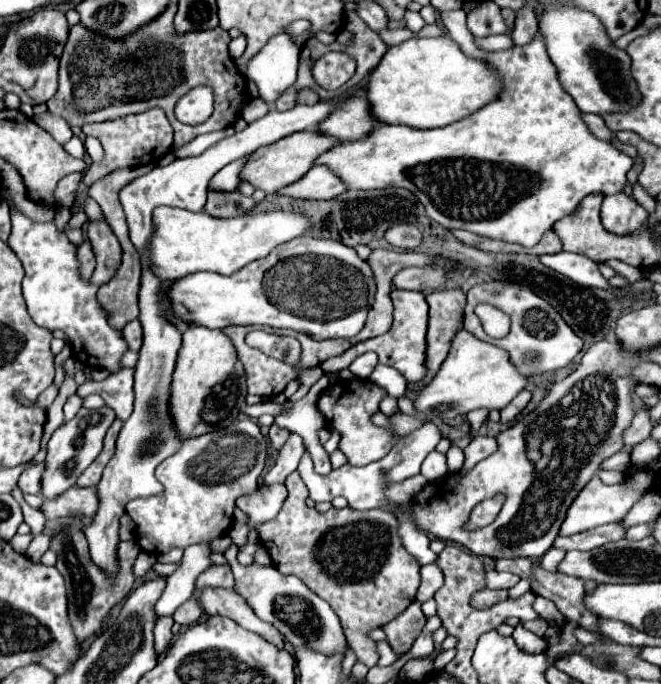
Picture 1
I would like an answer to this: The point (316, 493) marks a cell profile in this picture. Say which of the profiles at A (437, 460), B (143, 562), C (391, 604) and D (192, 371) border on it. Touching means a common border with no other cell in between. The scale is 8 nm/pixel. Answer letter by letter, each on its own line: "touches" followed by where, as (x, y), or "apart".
A: touches (424, 459)
B: apart
C: touches (369, 509)
D: apart

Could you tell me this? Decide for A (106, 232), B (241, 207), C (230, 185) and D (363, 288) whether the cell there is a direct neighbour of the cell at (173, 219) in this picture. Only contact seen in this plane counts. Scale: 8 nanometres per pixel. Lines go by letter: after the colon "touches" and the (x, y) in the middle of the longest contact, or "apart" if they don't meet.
A: apart
B: touches (225, 218)
C: apart
D: touches (240, 267)

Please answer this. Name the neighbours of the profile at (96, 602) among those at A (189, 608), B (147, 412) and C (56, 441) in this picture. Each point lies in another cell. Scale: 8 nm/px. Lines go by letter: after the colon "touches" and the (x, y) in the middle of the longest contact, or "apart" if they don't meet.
A: apart
B: touches (96, 565)
C: apart

